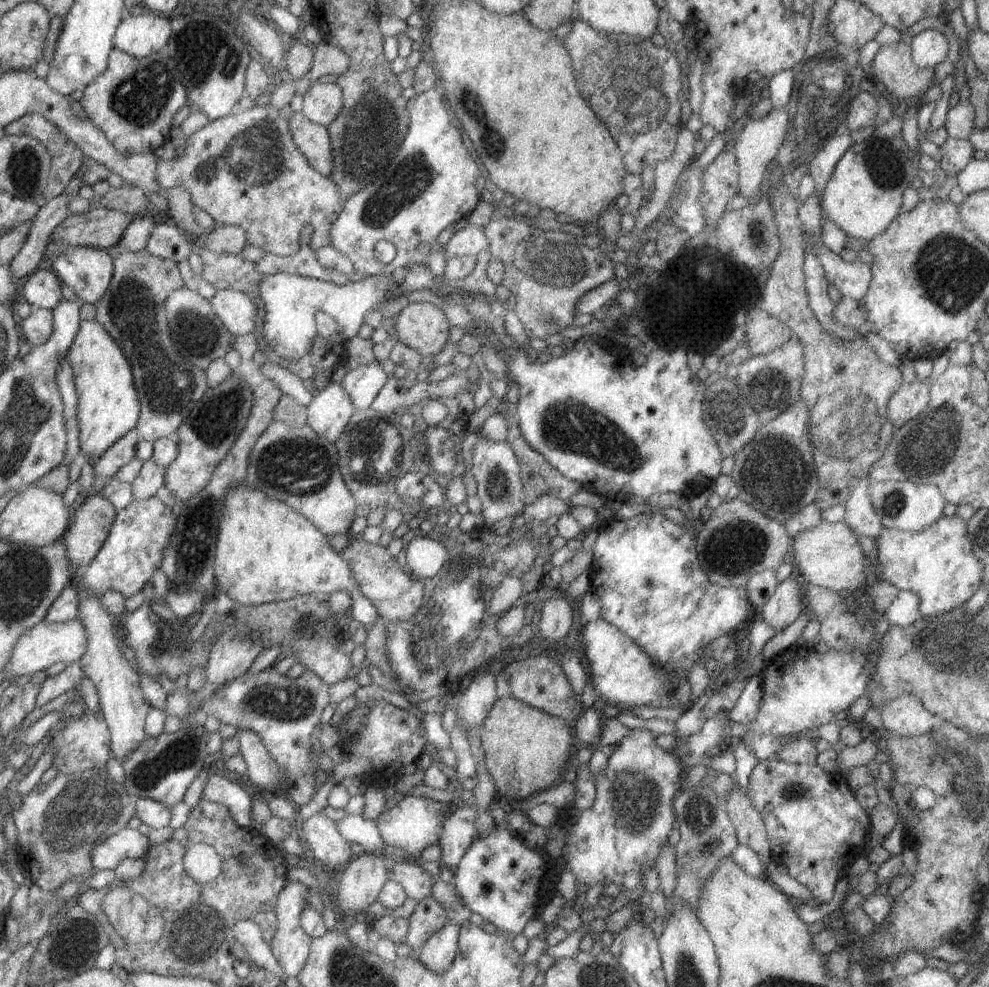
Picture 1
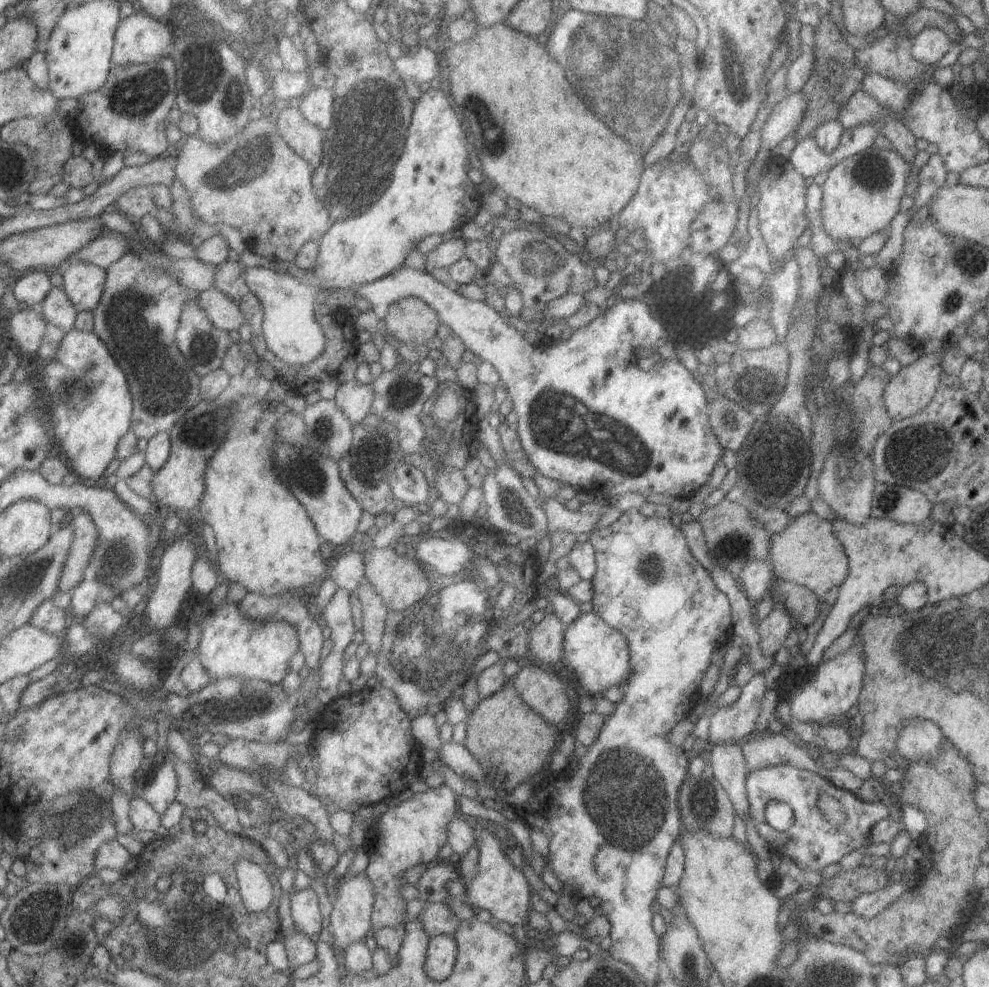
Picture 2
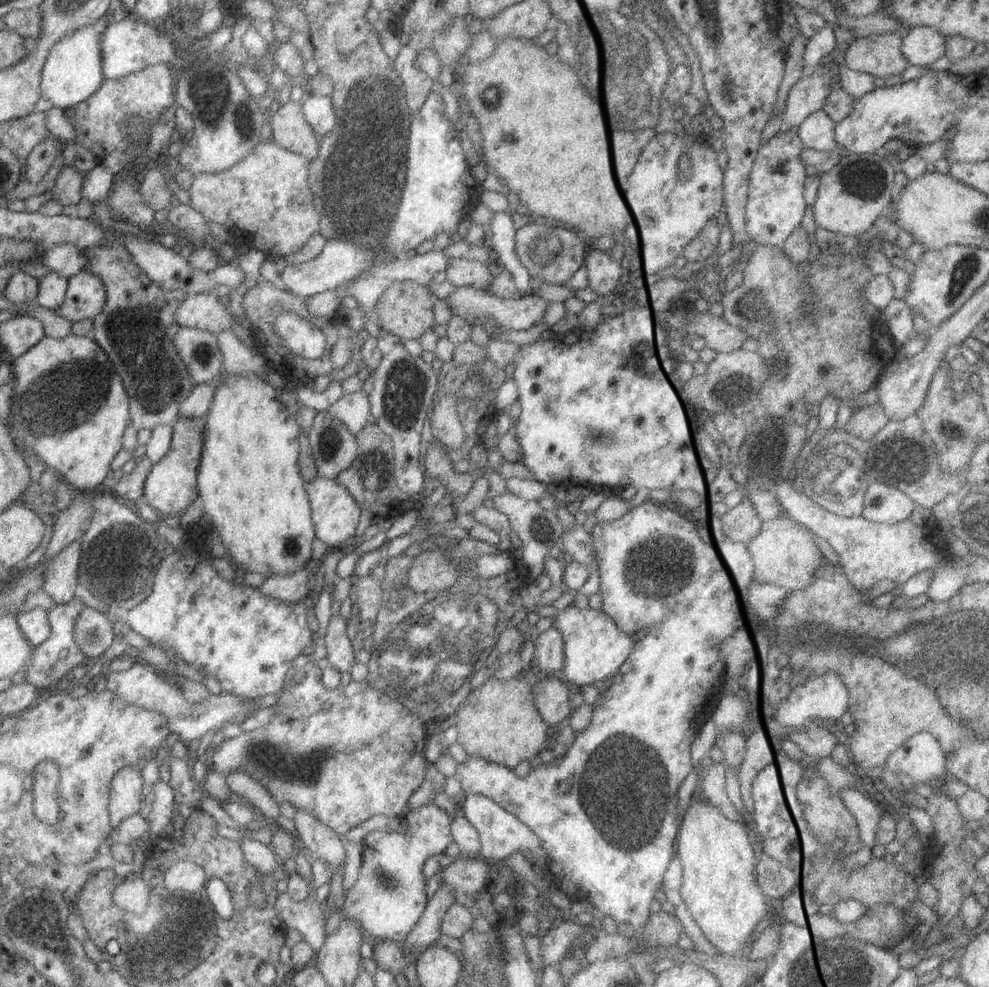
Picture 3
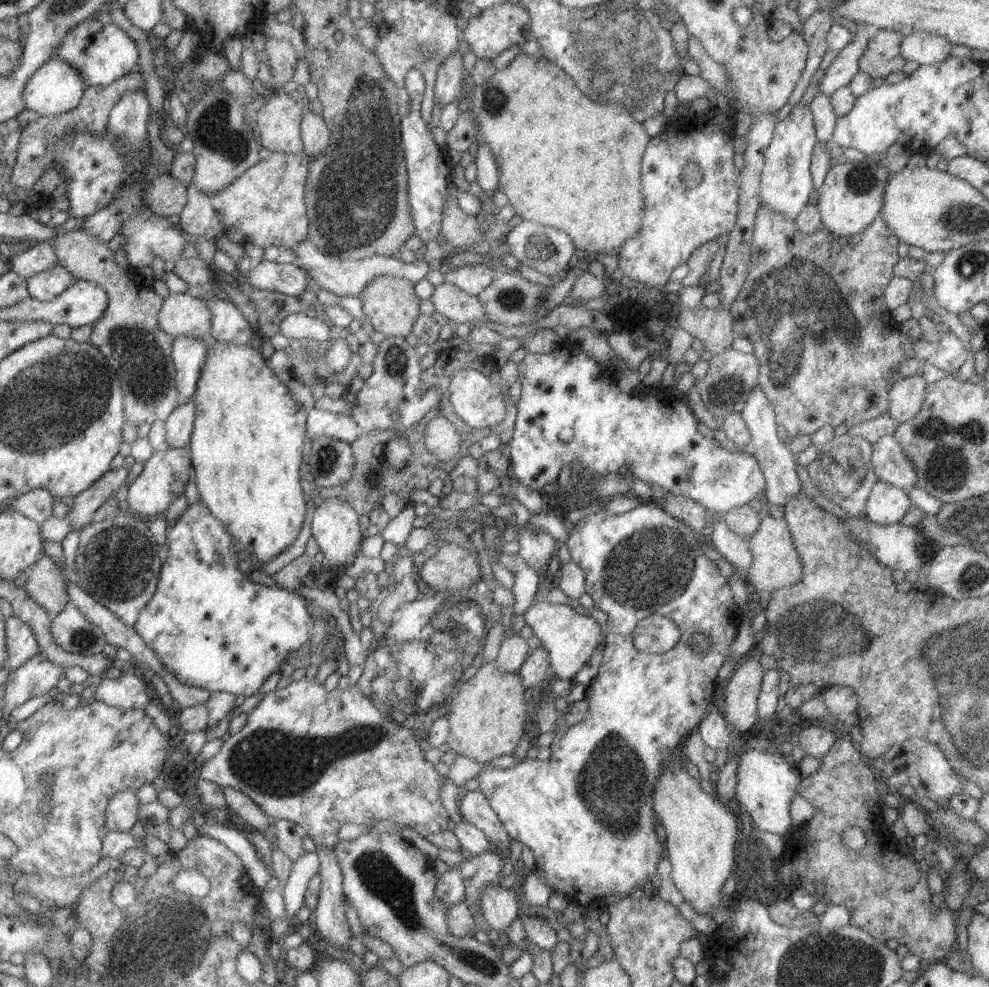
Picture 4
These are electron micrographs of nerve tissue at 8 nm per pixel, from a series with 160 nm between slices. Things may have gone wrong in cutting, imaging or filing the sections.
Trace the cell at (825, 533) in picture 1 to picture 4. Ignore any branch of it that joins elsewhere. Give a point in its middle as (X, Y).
(775, 565)

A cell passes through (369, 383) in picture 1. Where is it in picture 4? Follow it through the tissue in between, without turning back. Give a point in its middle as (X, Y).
(342, 426)

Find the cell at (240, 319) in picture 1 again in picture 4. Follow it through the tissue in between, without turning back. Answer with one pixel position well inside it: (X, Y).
(184, 316)

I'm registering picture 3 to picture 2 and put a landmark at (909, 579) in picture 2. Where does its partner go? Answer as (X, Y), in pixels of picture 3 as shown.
(903, 581)

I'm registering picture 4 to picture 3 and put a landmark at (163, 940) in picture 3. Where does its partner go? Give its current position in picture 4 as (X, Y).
(162, 940)

